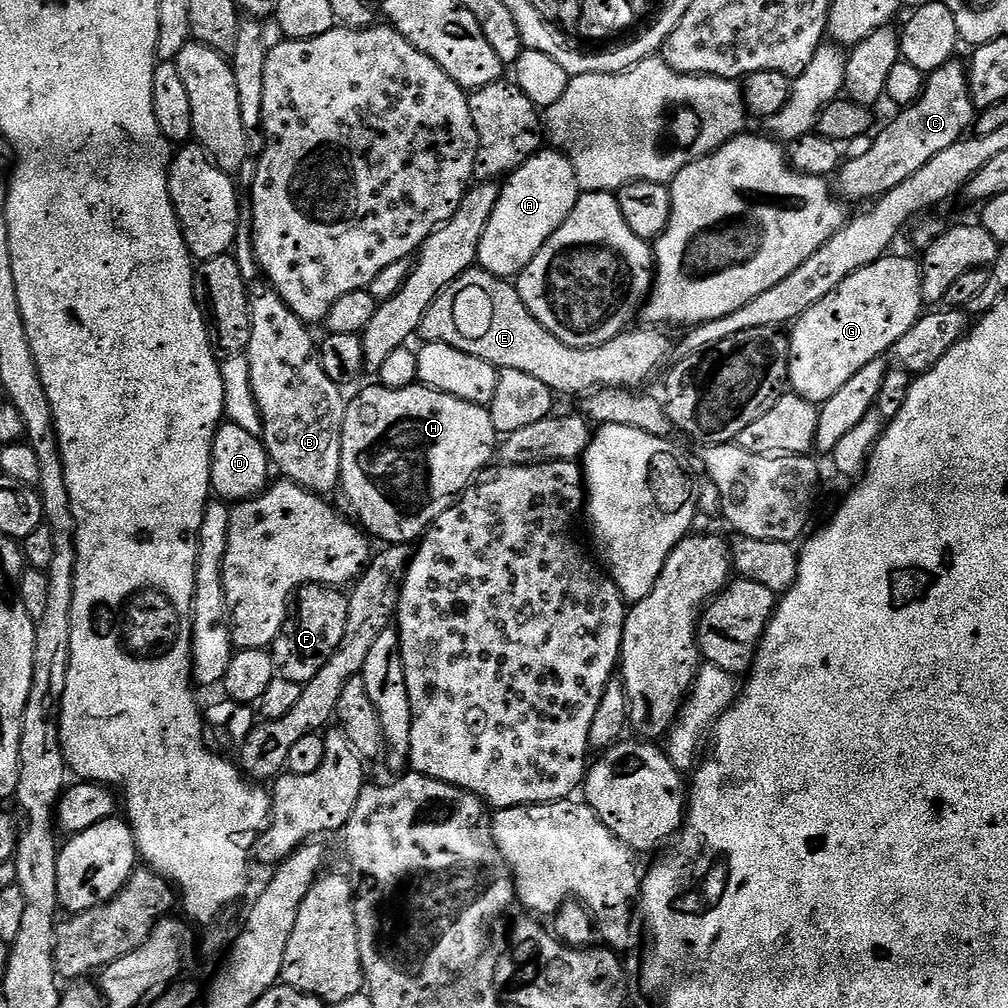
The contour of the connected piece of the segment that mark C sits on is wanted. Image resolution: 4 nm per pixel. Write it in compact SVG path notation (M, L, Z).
M955 62L943 64L937 72L931 73L927 77L923 95L914 103L907 105L901 112L904 113L881 136L879 134L875 137L875 143L862 158L845 159L841 163L838 169L838 177L840 176L838 192L841 197L860 198L868 200L867 202L875 201L926 166L940 151L946 150L948 146L952 146L962 139L966 132L964 128L971 129L974 124L974 105L969 92L968 73L965 65L963 63L962 65L955 64Z

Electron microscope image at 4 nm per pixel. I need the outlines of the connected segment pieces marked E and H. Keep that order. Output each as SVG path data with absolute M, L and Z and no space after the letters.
M473 266L463 272L457 280L450 282L446 290L434 298L430 310L422 318L418 336L421 341L430 344L445 344L454 346L454 350L462 350L466 354L474 354L474 358L482 358L490 362L495 368L509 368L510 370L522 370L526 374L538 378L538 382L546 382L546 386L552 388L553 393L566 392L575 398L583 397L602 388L630 388L639 389L640 384L648 380L660 368L660 363L668 356L667 331L656 326L633 327L623 332L618 338L606 342L602 346L593 348L575 348L550 334L538 318L530 314L530 310L522 302L522 298L516 292L515 283L509 282L503 276L495 276L484 271L479 266Z
M379 382L373 384L373 388L364 388L353 400L351 397L347 401L348 409L342 430L342 466L340 467L342 492L348 495L348 500L352 503L353 510L356 511L355 519L362 525L365 533L371 534L373 537L376 535L378 539L384 540L380 542L385 545L411 545L413 542L419 541L420 537L428 531L429 526L438 518L442 518L442 514L446 514L446 510L450 510L450 506L455 504L462 493L481 475L479 472L491 462L492 456L494 460L498 452L498 434L494 430L494 422L485 405L466 402L462 398L454 398L450 394L439 392L436 388L428 388L419 382L405 388L386 388Z

